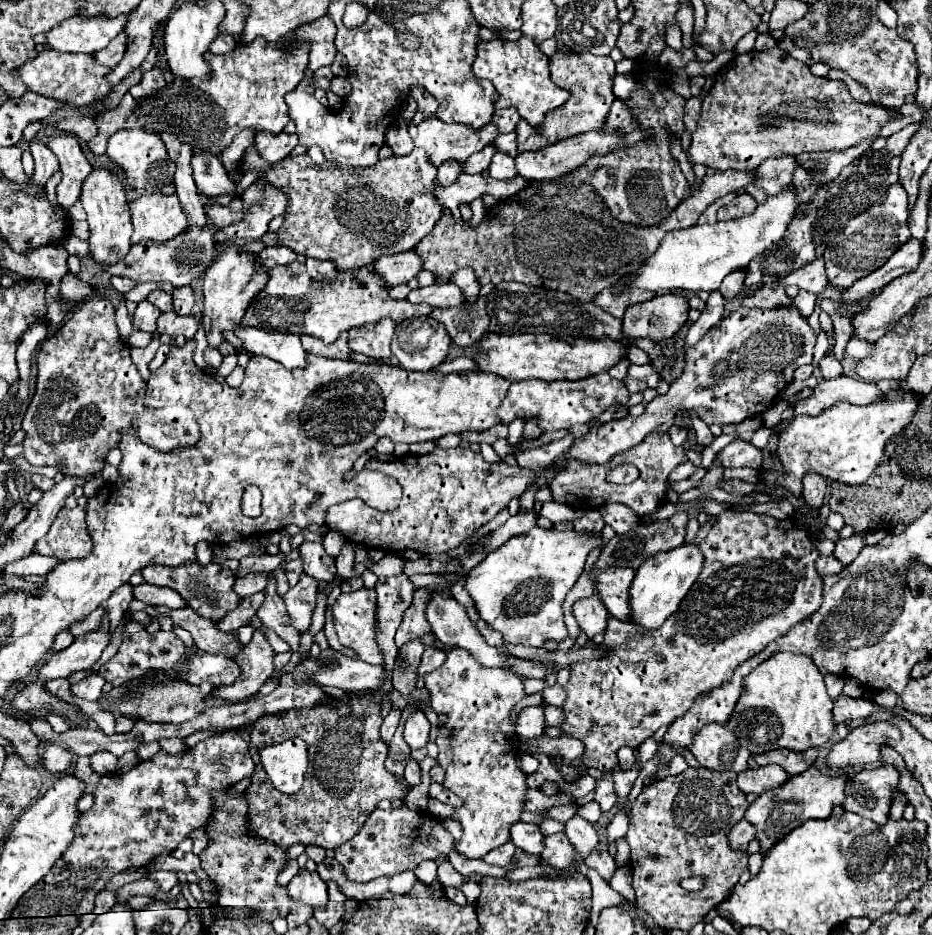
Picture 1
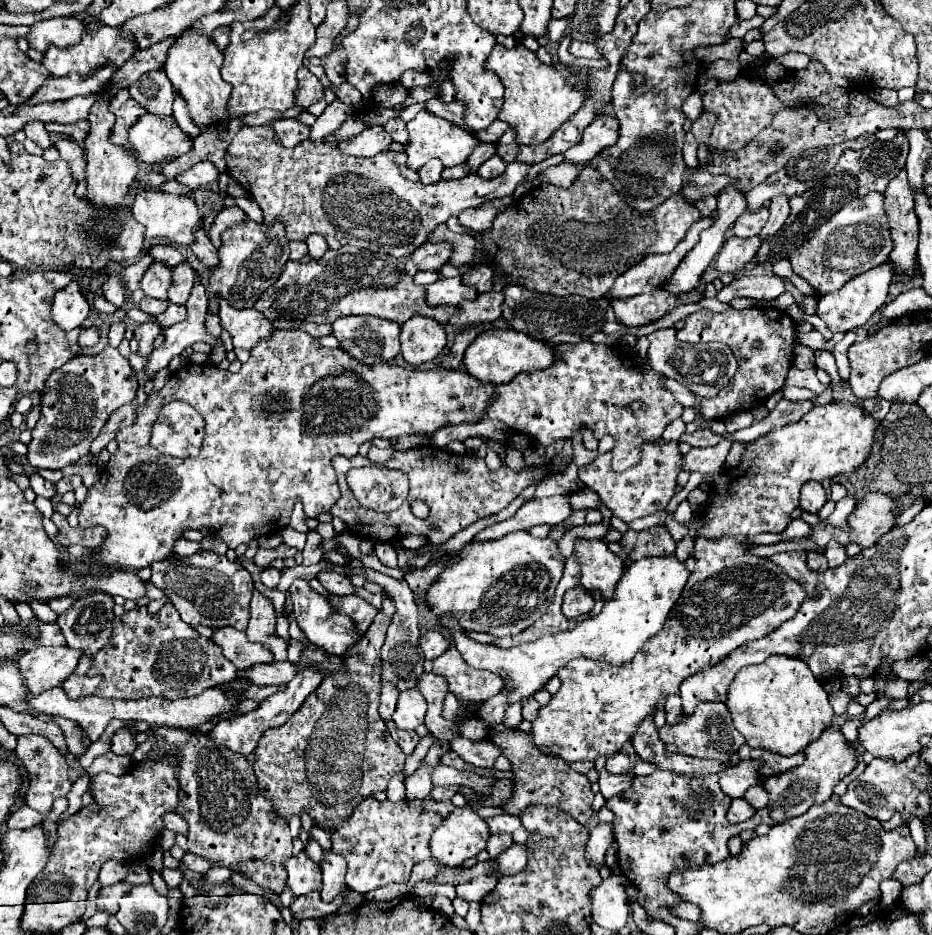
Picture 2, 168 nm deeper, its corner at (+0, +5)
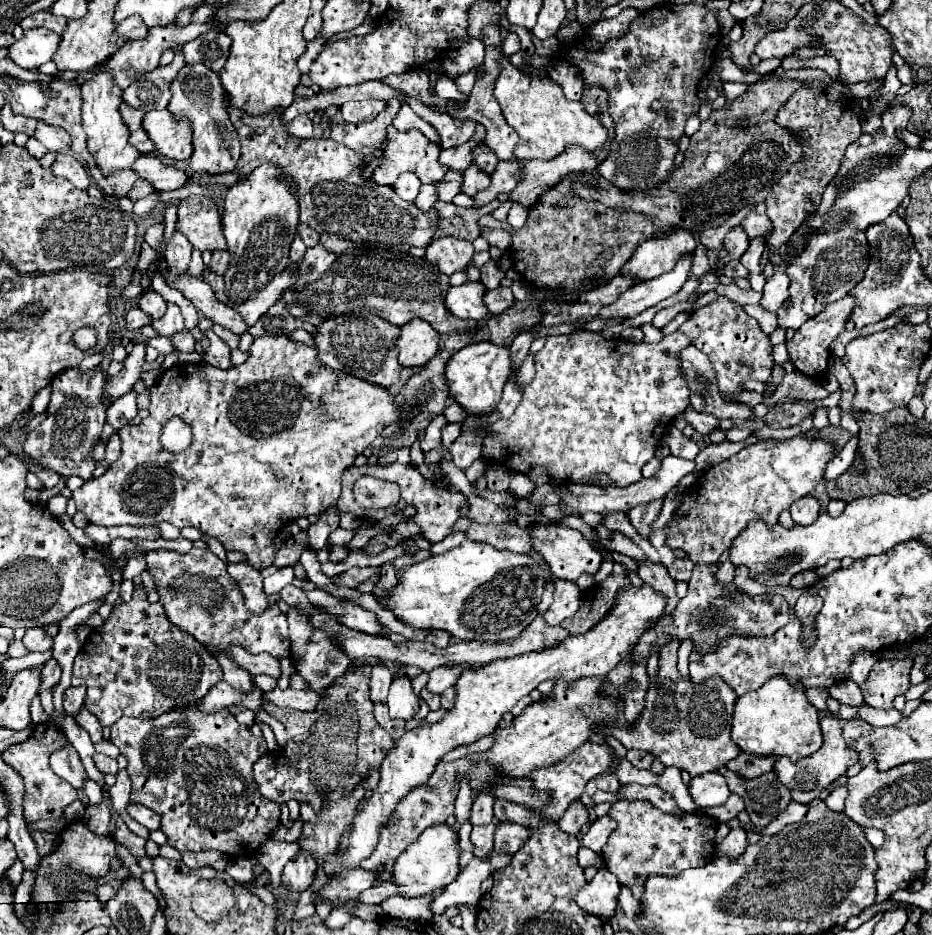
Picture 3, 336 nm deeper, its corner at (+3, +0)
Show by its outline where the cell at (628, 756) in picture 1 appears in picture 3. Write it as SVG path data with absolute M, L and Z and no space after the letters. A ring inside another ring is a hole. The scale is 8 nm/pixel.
M604 774L602 778L598 776L594 782L588 782L586 794L594 794L596 790L604 790L604 792L612 792L614 794L616 788L620 788L620 784L616 782L616 778L612 774Z

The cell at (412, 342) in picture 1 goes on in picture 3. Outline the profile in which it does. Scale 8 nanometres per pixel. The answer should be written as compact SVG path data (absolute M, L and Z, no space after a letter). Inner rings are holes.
M410 320L402 326L398 346L398 360L402 366L424 366L436 352L440 334L426 320Z

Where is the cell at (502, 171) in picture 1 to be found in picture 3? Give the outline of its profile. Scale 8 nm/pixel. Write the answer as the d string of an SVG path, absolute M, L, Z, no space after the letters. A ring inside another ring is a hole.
M468 166L468 170L464 170L462 174L462 186L460 192L466 196L474 196L482 190L486 190L490 186L490 176L482 174L482 170L478 170L476 166Z

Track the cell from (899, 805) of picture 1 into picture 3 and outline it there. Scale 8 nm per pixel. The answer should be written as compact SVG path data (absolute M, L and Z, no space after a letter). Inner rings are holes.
M864 828L864 838L870 842L870 846L874 850L878 850L882 844L884 844L884 834L876 828Z

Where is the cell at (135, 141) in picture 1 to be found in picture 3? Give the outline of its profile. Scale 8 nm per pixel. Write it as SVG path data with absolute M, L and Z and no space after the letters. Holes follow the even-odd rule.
M168 108L150 110L144 116L144 130L156 144L158 156L188 160L192 156L192 128L188 120L176 120Z

